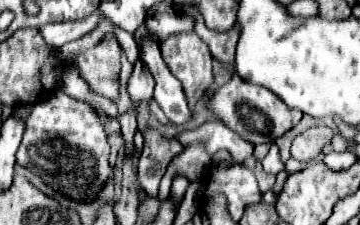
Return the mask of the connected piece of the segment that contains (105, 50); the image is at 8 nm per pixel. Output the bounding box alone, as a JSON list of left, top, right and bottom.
[73,34,121,102]

